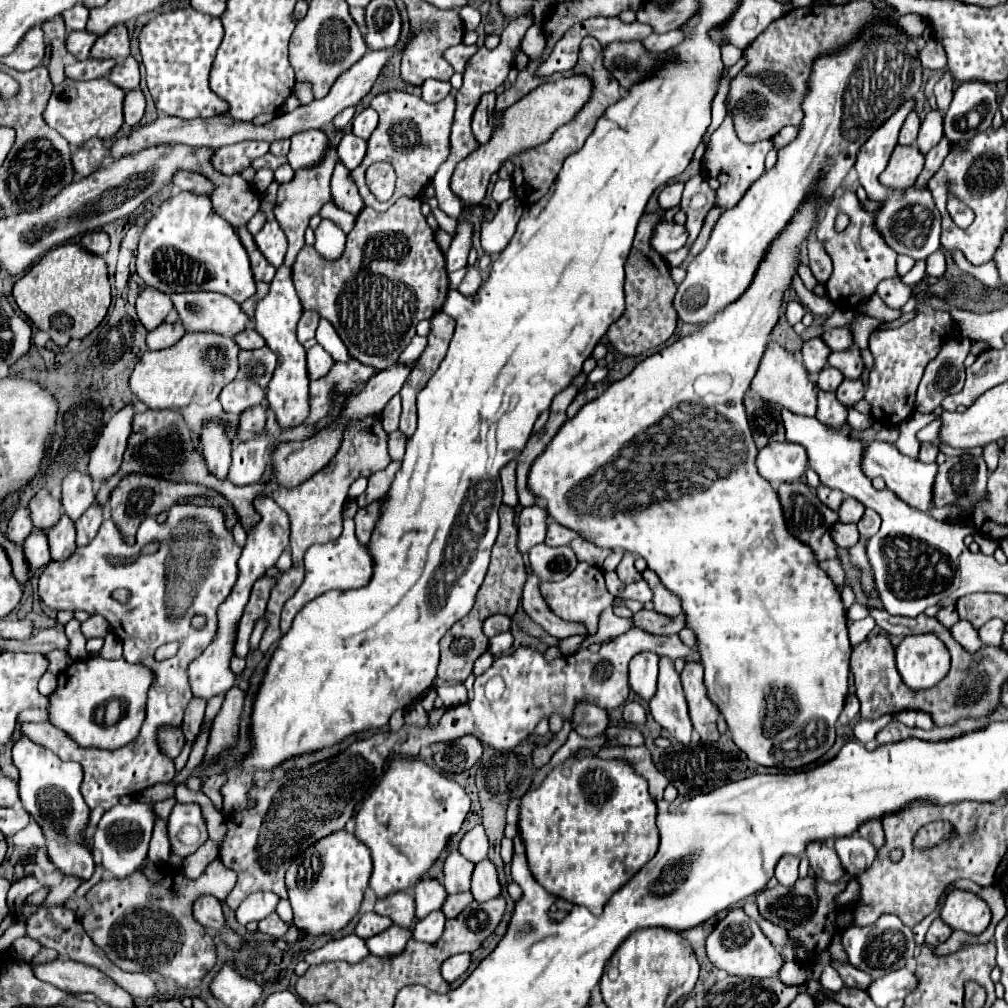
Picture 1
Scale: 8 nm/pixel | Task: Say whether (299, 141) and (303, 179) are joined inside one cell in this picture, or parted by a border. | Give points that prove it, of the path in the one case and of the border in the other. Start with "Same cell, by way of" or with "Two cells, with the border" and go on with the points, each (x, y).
Two cells, with the border (295, 171), (300, 168), (315, 166), (322, 160), (330, 145)

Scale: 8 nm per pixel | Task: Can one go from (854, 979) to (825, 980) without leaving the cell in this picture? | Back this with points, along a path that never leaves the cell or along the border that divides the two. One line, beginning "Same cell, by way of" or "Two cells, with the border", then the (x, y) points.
Two cells, with the border (830, 964), (832, 965), (832, 968), (835, 968), (838, 971), (838, 974), (840, 974), (840, 978), (842, 978), (842, 980), (844, 981), (846, 987)

